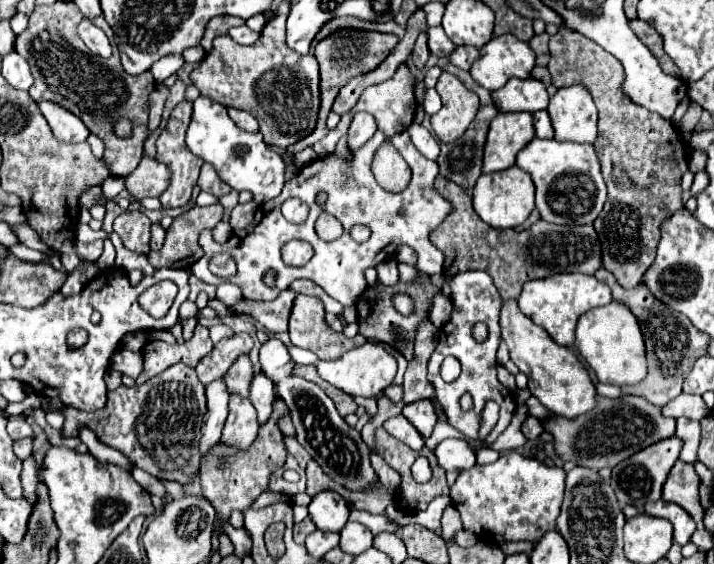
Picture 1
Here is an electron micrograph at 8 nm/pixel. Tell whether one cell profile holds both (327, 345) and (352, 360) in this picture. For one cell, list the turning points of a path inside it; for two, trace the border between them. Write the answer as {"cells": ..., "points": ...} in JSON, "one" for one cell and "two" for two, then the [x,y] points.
{"cells":"two","points":[[293,345],[316,353],[316,356],[323,361],[336,361],[347,351],[367,343],[367,340]]}

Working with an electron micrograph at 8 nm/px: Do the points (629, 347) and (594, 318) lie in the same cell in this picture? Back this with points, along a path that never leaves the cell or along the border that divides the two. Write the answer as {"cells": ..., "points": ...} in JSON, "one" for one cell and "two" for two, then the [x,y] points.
{"cells":"one","points":[[605,338]]}

